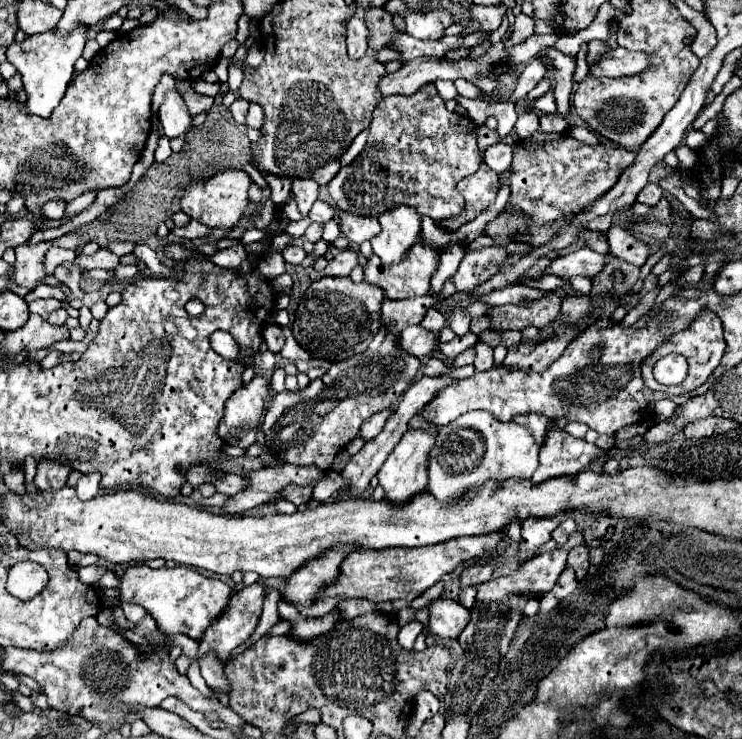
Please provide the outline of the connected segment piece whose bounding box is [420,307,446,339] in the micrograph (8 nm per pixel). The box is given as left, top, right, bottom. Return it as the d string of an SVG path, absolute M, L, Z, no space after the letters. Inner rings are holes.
M433 307L428 308L424 319L421 321L420 325L429 330L433 331L439 339L440 330L446 325L445 317L441 313L435 314L435 309Z

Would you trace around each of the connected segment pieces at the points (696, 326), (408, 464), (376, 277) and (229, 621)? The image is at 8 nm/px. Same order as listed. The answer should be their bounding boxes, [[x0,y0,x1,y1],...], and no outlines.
[[641,311,725,395],[377,429,435,503],[365,243,439,301],[197,583,265,663]]

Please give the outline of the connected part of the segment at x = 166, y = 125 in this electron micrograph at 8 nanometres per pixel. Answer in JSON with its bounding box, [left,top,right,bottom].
[159,91,193,139]

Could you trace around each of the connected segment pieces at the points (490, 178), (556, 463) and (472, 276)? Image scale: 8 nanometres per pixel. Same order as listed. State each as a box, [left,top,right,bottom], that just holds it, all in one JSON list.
[[439,163,499,231],[531,421,603,483],[453,247,509,291]]

